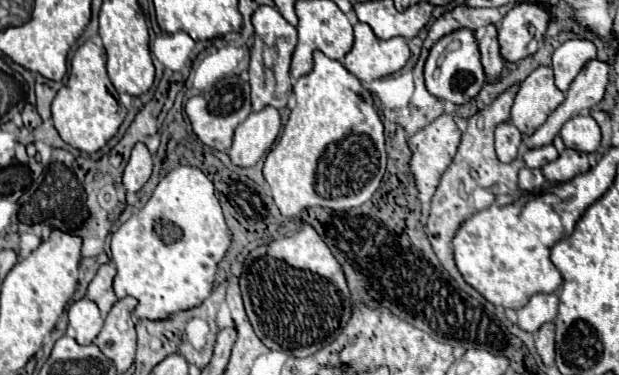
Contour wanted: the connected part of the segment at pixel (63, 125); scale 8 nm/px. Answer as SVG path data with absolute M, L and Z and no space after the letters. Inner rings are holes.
M86 41L72 57L68 83L58 91L52 103L52 119L60 137L84 153L100 151L118 131L126 117L126 107L116 99L118 93L106 75L104 49Z

